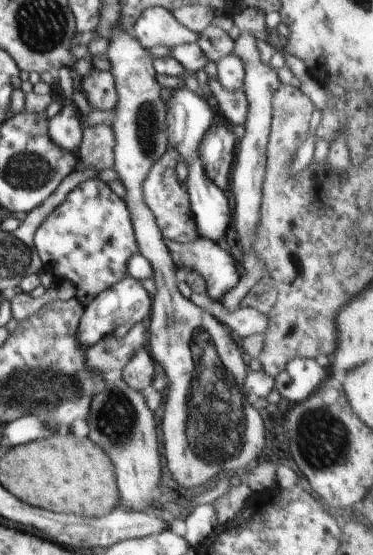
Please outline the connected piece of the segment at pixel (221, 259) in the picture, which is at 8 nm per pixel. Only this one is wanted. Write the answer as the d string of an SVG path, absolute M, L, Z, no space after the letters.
M199 236L197 241L193 241L193 243L175 243L175 241L169 241L169 239L165 239L165 237L163 237L163 241L165 241L165 246L169 250L181 274L185 274L191 269L193 269L195 273L199 273L206 281L205 294L211 297L211 299L215 299L217 303L221 304L221 297L239 283L240 277L237 275L237 268L235 268L236 262L226 247L220 243L211 243L209 239L201 236Z

